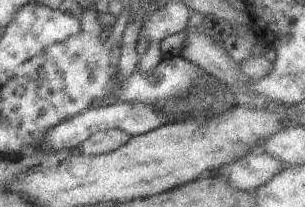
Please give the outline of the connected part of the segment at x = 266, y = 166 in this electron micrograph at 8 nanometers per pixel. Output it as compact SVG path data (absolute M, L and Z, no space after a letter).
M255 152L245 154L243 158L239 158L237 162L230 164L224 171L229 178L229 184L237 190L258 189L265 186L273 176L277 176L281 170L287 168L287 164L283 164L281 160L269 156L267 152Z

